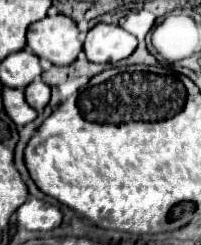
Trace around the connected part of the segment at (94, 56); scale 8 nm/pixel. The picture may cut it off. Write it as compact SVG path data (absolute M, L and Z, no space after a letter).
M99 22L87 32L83 50L87 54L89 62L99 62L99 64L115 64L137 48L137 38L125 32L119 26L103 24Z

